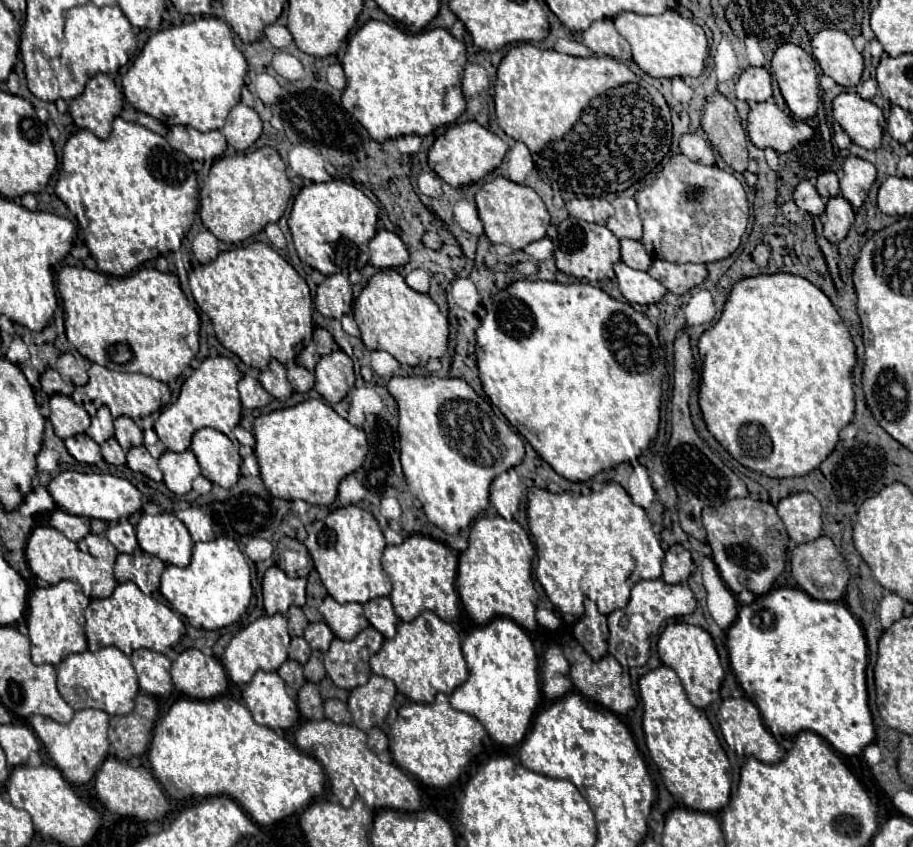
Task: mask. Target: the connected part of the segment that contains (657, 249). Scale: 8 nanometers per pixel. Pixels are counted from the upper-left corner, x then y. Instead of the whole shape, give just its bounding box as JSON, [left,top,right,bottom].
[634,153,748,264]

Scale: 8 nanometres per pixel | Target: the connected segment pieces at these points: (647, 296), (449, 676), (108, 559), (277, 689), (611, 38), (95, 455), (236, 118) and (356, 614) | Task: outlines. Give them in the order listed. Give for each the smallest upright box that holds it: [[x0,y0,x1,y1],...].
[[614,262,666,306],[370,610,468,702],[26,526,116,598],[242,672,298,730],[582,20,632,60],[66,434,102,464],[222,102,262,150],[320,596,368,640]]

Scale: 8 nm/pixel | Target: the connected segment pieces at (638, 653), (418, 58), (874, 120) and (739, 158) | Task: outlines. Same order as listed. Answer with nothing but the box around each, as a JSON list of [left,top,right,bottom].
[[608,578,696,668],[342,20,464,142],[834,92,884,150],[702,94,750,174]]

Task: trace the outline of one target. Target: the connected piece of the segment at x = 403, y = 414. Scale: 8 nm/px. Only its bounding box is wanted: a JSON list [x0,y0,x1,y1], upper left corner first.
[388,376,524,534]

